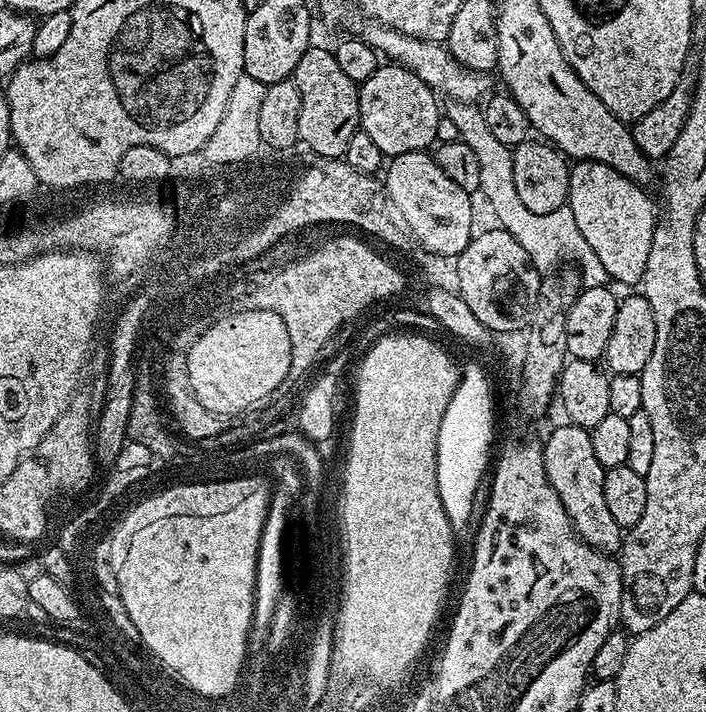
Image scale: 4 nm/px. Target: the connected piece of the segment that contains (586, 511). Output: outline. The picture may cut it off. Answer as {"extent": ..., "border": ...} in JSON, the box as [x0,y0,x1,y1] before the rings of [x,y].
{"extent":[543,424,622,554],"border":[[[577,424],[562,425],[551,429],[547,433],[548,441],[543,441],[544,465],[546,478],[550,486],[562,498],[562,506],[572,520],[574,530],[592,548],[609,554],[620,551],[622,543],[622,529],[610,514],[606,506],[604,493],[604,473],[606,469],[594,458],[594,442],[589,429],[579,428]]]}

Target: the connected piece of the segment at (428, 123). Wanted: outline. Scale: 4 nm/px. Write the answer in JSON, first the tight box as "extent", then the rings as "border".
{"extent":[359,62,442,158],"border":[[[384,62],[378,70],[374,70],[374,74],[370,74],[370,78],[366,78],[364,84],[359,85],[359,90],[361,129],[370,136],[371,141],[385,157],[391,158],[407,152],[422,152],[431,149],[437,143],[436,131],[442,108],[436,105],[437,93],[428,88],[426,82],[422,82],[422,78],[418,78],[400,64]]]}

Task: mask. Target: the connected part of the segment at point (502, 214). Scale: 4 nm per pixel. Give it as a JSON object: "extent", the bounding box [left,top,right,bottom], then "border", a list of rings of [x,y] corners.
{"extent":[446,102,610,288],"border":[[[459,102],[449,103],[448,106],[446,115],[450,118],[450,122],[454,122],[454,126],[458,126],[459,139],[466,142],[466,146],[470,146],[470,150],[474,150],[474,155],[478,158],[479,192],[486,196],[487,201],[494,208],[499,227],[509,232],[518,241],[518,246],[526,250],[530,262],[540,273],[551,274],[565,262],[571,262],[578,269],[578,276],[584,288],[605,287],[610,280],[606,274],[606,266],[598,262],[598,254],[594,254],[586,238],[582,238],[578,230],[578,222],[574,222],[574,214],[571,210],[565,206],[550,214],[534,214],[522,204],[514,186],[512,149],[502,146],[502,142],[498,142],[498,138],[490,134],[490,129],[486,127],[483,107]]]}

